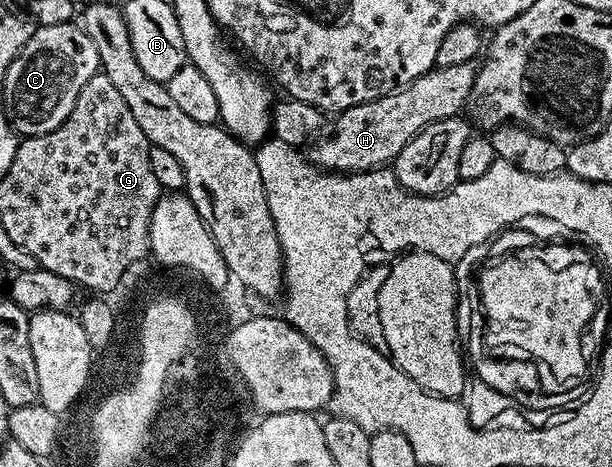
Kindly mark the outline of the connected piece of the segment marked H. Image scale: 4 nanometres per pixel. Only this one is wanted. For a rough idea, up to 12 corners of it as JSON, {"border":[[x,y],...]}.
{"border":[[478,64],[415,77],[340,112],[308,144],[322,171],[392,164],[466,110]]}

